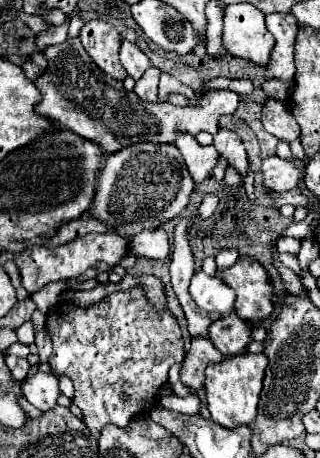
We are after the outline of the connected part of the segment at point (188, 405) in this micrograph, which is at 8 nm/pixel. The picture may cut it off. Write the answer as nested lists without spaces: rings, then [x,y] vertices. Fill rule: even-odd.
[[[171,394],[163,398],[160,403],[169,410],[180,412],[188,415],[197,415],[200,410],[200,399],[191,395],[186,398],[178,397],[174,394]]]

